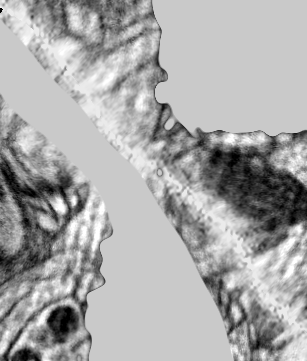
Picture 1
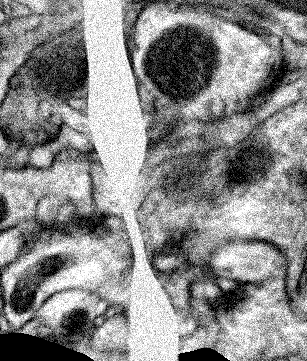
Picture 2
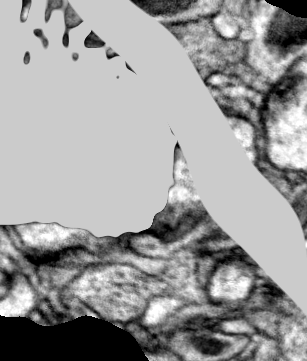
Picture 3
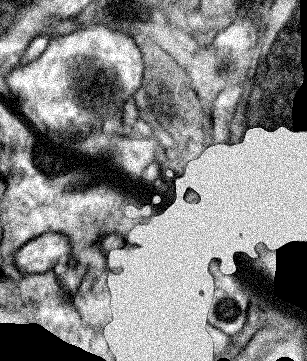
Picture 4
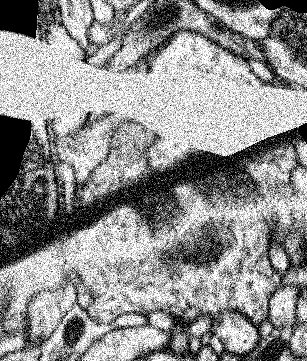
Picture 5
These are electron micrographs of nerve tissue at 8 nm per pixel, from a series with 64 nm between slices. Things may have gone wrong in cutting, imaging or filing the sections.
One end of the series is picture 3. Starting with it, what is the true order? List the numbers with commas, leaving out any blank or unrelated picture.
3, 2, 4, 5, 1

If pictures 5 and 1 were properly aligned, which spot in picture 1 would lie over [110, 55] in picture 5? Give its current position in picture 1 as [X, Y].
[127, 39]

